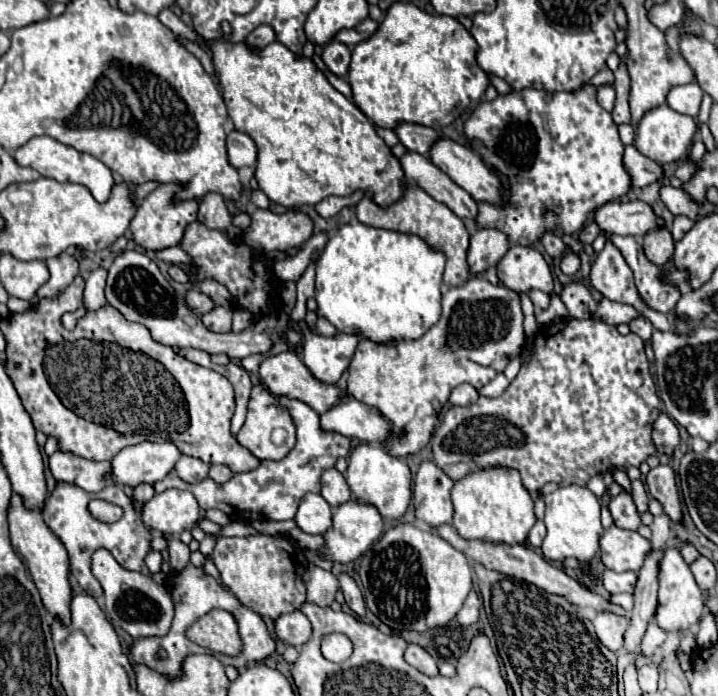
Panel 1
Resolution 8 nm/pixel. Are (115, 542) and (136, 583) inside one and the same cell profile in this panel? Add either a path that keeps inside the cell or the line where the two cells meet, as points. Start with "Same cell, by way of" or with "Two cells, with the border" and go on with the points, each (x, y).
Two cells, with the border (92, 557), (96, 550), (108, 549), (109, 553), (112, 553), (112, 556), (125, 569), (133, 570), (143, 575), (148, 574)

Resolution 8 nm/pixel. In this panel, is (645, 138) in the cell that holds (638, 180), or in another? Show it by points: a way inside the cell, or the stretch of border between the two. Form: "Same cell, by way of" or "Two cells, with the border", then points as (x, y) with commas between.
Two cells, with the border (633, 144), (640, 151), (640, 154), (664, 166)

